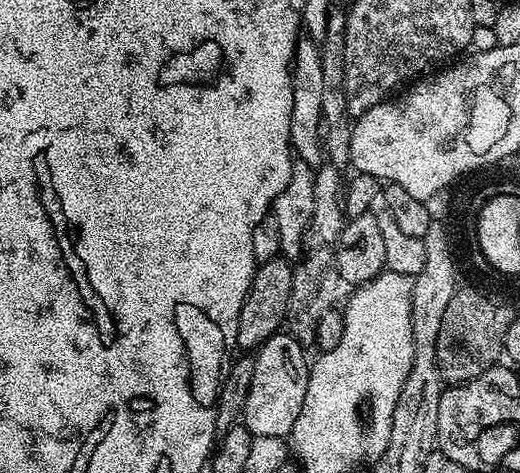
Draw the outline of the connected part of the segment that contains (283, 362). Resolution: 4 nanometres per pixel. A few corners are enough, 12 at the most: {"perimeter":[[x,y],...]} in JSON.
{"perimeter":[[290,333],[255,351],[243,412],[258,440],[288,436],[310,360]]}

